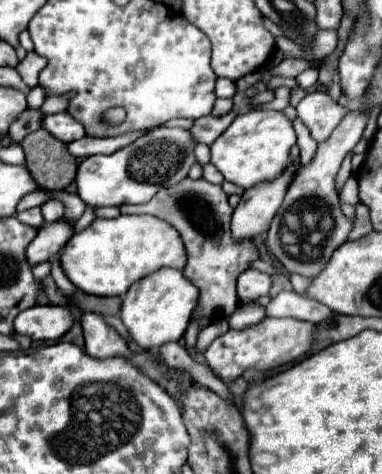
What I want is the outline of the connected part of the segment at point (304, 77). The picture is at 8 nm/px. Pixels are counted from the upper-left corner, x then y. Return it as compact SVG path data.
M308 67L296 77L298 86L303 89L312 87L316 84L318 76L319 71L316 67Z

